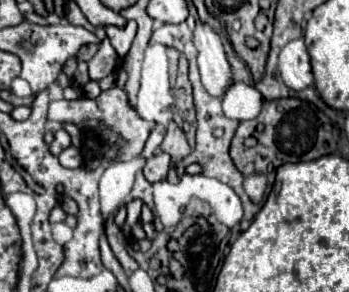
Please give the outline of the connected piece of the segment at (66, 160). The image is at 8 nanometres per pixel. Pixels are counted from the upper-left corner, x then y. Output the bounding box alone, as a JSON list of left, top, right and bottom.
[59,146,81,168]

